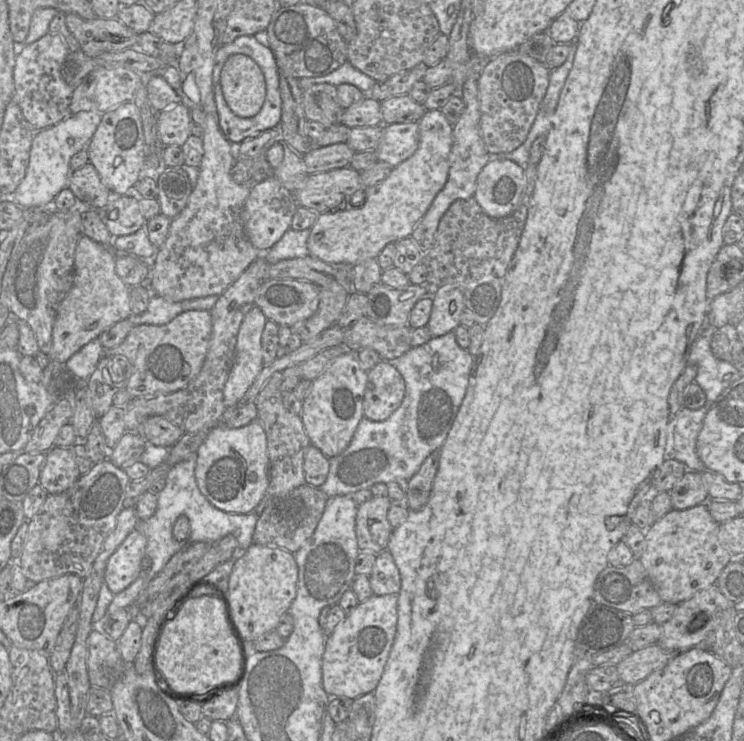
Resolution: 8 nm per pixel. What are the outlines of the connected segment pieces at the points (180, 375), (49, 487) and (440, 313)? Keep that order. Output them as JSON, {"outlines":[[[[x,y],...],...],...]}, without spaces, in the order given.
{"outlines":[[[[189,310],[165,325],[133,326],[126,339],[117,347],[104,349],[104,356],[125,356],[132,366],[126,390],[132,398],[160,393],[173,393],[185,388],[200,372],[212,334],[210,311]]],[[[53,447],[46,453],[39,484],[49,494],[57,494],[70,488],[80,476],[72,450]]],[[[445,285],[433,296],[427,327],[432,337],[443,336],[460,325],[460,315],[466,309],[464,296],[455,286]]]]}

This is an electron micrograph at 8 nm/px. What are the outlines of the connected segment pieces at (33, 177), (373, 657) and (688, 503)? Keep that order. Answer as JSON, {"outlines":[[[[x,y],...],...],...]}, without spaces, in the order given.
{"outlines":[[[[81,111],[71,114],[58,124],[36,131],[31,145],[25,177],[9,197],[24,210],[49,209],[58,193],[68,186],[71,157],[87,151],[88,145],[101,122],[103,113]]],[[[396,594],[372,595],[359,602],[327,636],[322,660],[322,685],[330,697],[354,700],[376,689],[392,649],[398,621]]],[[[688,469],[669,493],[673,508],[679,510],[705,503],[709,499],[701,473]]]]}

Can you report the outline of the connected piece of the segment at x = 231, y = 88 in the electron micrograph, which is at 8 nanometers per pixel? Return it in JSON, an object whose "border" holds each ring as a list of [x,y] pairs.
{"border":[[[234,54],[226,60],[220,86],[229,109],[238,117],[258,114],[266,97],[266,83],[257,63],[244,54]]]}

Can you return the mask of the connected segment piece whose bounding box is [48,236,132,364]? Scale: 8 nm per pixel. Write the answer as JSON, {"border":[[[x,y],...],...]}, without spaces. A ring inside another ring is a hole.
{"border":[[[87,236],[78,240],[74,256],[73,285],[60,302],[52,329],[51,361],[62,364],[84,345],[97,339],[115,323],[132,315],[130,287],[115,272],[116,256],[110,247],[104,247]]]}

